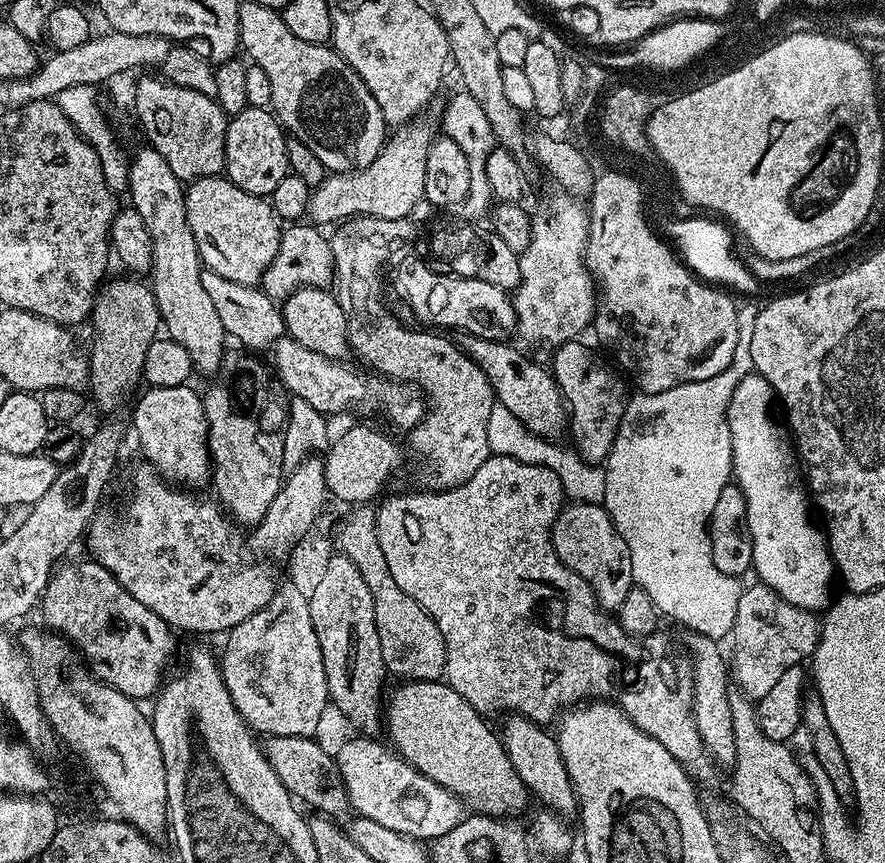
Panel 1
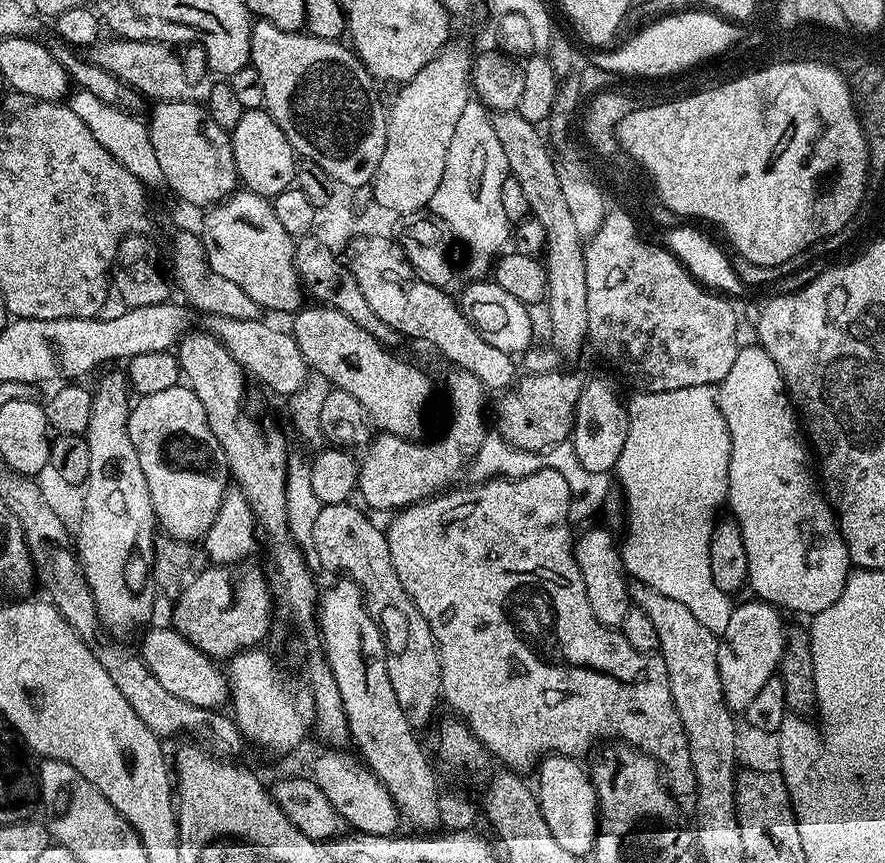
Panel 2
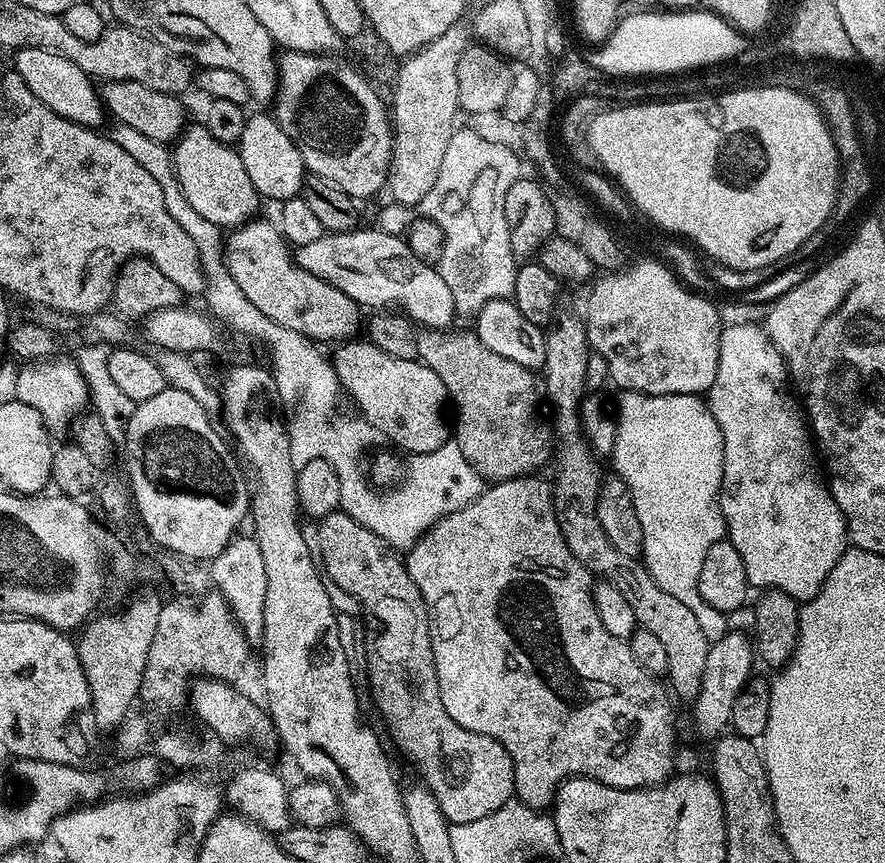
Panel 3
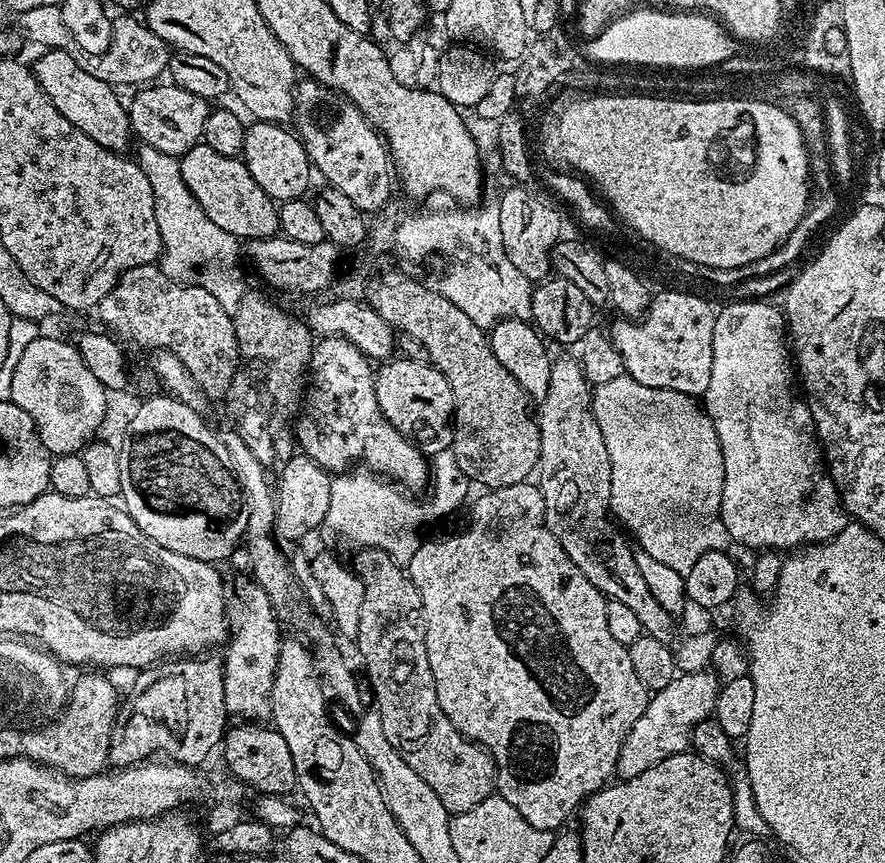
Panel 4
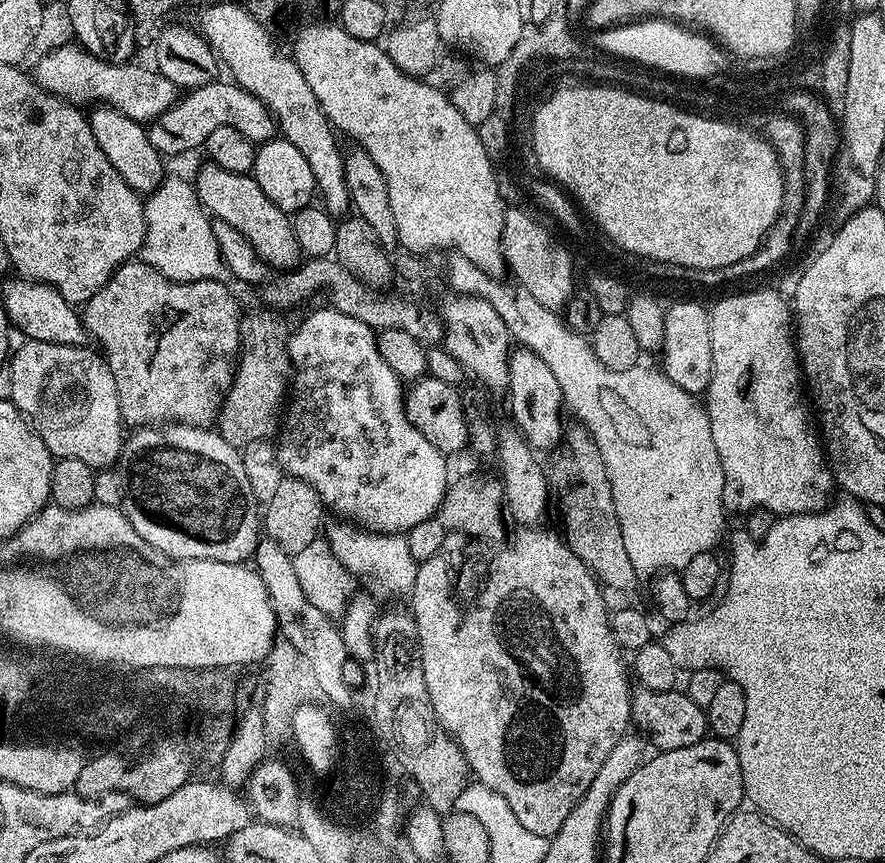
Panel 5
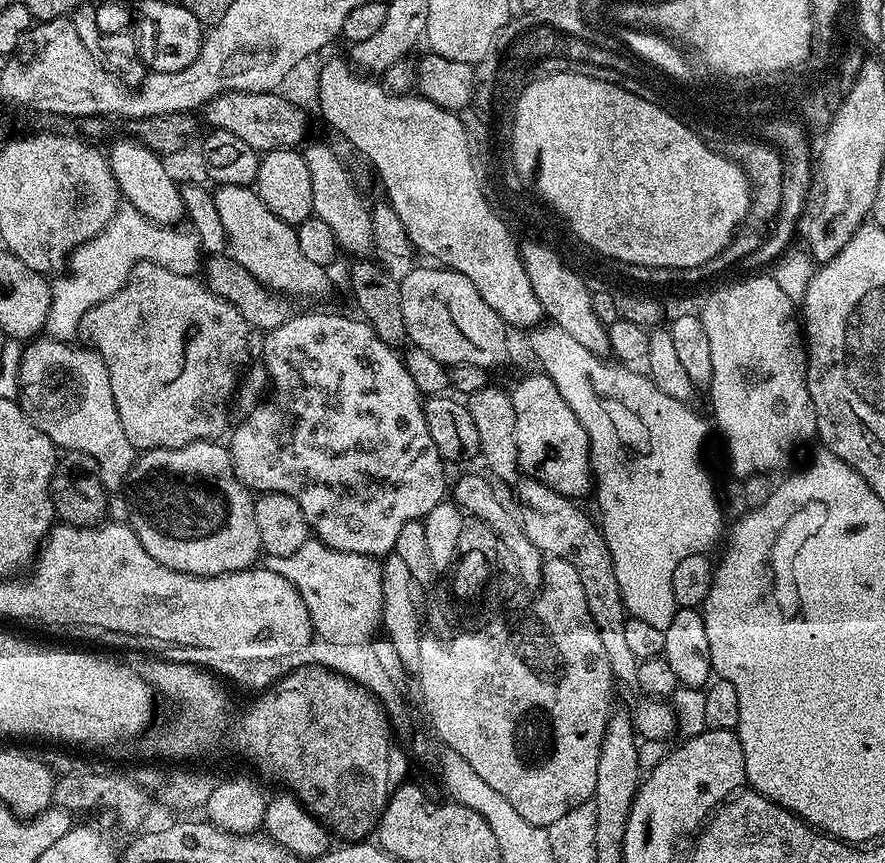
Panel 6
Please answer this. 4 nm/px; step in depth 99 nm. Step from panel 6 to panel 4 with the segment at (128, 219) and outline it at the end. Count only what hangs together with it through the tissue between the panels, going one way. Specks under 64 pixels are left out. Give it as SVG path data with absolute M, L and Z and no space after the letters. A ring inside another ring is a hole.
M143 143L139 145L139 149L138 163L146 174L146 178L150 178L150 186L154 190L154 210L158 218L160 237L164 243L164 250L158 261L159 268L174 282L198 286L202 290L206 290L206 294L214 294L214 298L218 298L218 302L222 302L224 309L233 313L246 291L244 272L240 269L240 260L242 264L241 241L234 234L222 230L222 226L214 226L214 222L210 222L206 210L202 210L202 206L198 206L198 198L194 198L194 194L190 194L186 182L182 182L182 170L177 157L162 154L159 150L154 150L153 146Z

